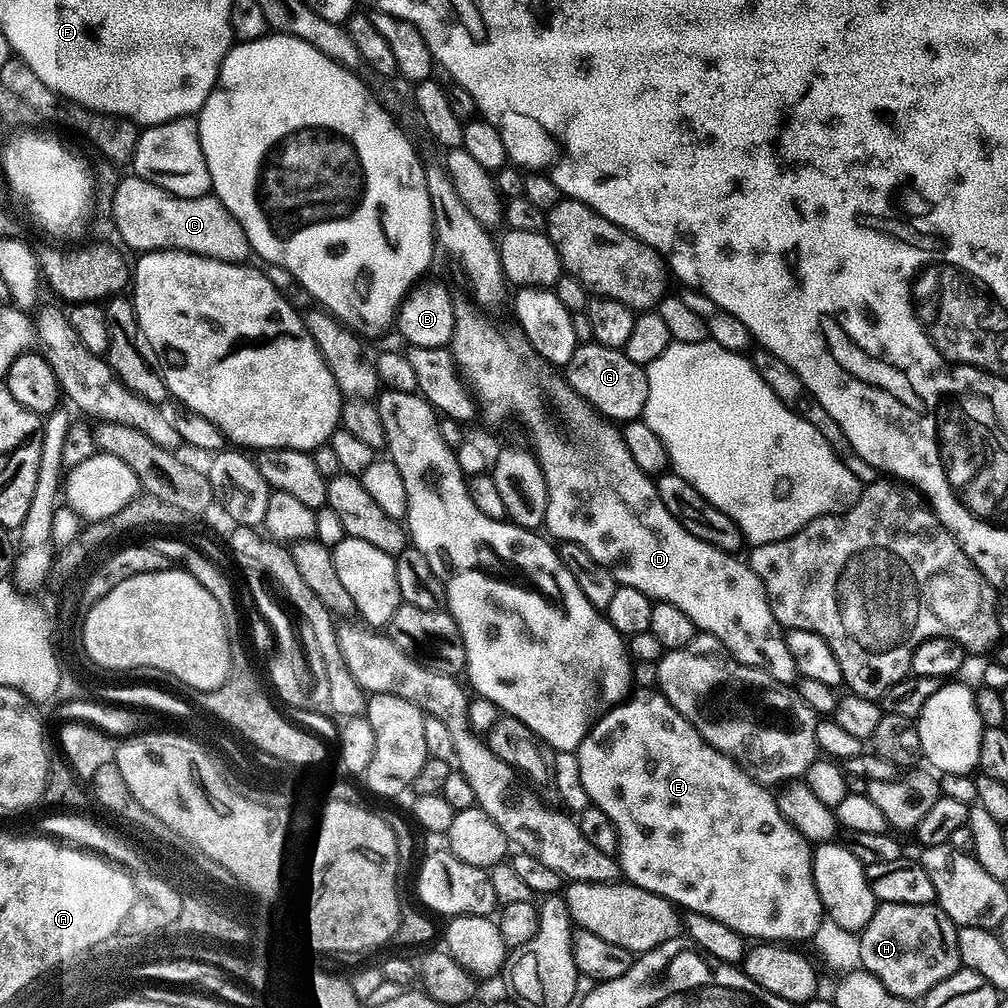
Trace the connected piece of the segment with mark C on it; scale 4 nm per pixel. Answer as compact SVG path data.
M128 174L128 177L117 186L116 193L112 196L112 220L116 223L116 232L124 239L125 246L133 248L136 254L146 252L192 252L196 256L208 256L212 260L225 260L227 264L243 264L249 259L247 256L251 257L253 255L250 242L246 238L246 230L242 230L238 218L234 218L234 214L230 214L230 210L226 210L224 203L215 194L199 196L198 198L178 198L174 194L162 190L162 186L154 186L154 182L146 182L141 176L135 174Z

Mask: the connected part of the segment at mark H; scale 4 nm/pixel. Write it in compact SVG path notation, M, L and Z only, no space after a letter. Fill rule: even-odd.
M877 903L870 922L860 929L861 969L874 974L890 994L909 1002L919 1001L950 974L960 971L957 925L940 905Z

